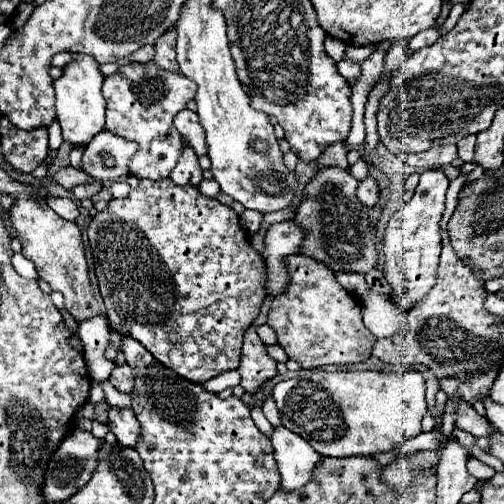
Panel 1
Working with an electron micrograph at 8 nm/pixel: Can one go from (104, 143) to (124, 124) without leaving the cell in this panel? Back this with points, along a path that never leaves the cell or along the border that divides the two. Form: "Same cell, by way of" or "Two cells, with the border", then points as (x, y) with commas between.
Two cells, with the border (105, 129), (113, 134), (118, 134), (123, 138), (137, 142), (139, 145), (139, 151), (133, 156), (132, 162), (129, 164), (130, 174)

